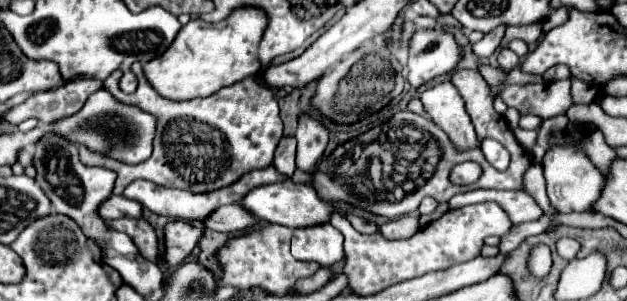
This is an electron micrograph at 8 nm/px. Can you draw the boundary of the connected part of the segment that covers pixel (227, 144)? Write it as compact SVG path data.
M134 62L132 72L138 78L138 88L134 94L124 94L120 90L122 70L110 74L104 80L104 88L110 90L120 102L130 102L142 106L142 110L158 118L158 132L154 138L154 152L142 164L124 164L98 156L86 148L80 148L80 160L86 166L102 166L118 174L114 194L134 180L150 180L158 186L178 188L192 194L206 194L234 184L240 176L252 170L268 168L274 150L282 138L282 120L278 114L278 102L270 88L260 84L256 78L244 78L234 86L226 86L208 98L194 98L186 102L174 102L162 98L144 78L142 64Z

